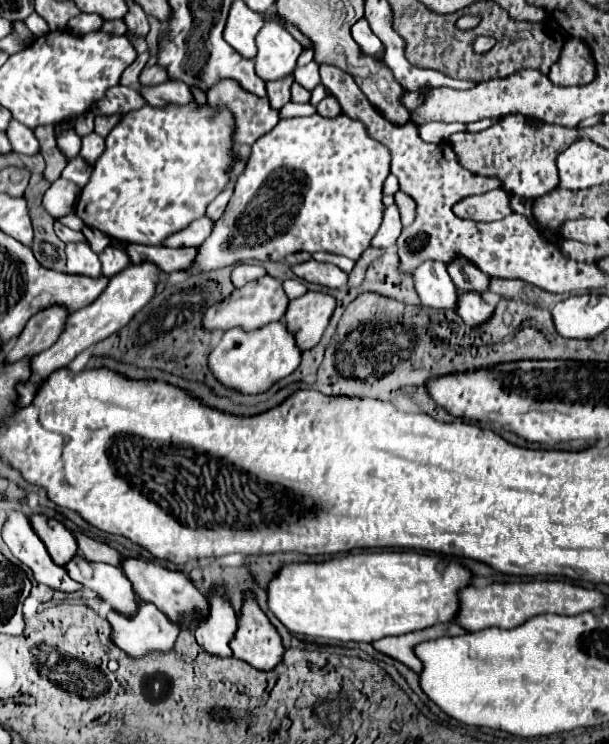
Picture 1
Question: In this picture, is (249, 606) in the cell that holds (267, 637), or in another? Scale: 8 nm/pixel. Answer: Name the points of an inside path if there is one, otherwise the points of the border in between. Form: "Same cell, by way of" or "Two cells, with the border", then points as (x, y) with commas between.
Same cell, by way of (265, 633)

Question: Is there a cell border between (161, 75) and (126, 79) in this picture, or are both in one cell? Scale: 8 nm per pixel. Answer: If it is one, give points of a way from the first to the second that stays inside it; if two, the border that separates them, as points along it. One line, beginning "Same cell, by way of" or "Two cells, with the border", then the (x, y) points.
Two cells, with the border (139, 86), (141, 72), (143, 72), (143, 70), (146, 67)

